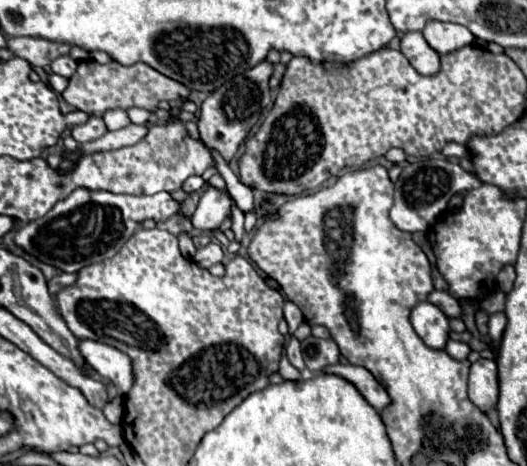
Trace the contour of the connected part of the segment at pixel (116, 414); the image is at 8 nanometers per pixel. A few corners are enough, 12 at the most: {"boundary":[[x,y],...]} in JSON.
{"boundary":[[114,398],[103,408],[103,414],[113,425],[122,421],[122,400]]}

